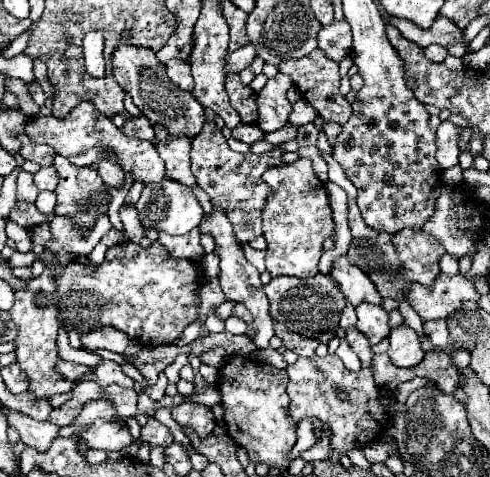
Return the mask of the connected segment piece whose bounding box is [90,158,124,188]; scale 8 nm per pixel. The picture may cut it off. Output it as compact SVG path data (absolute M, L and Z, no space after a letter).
M106 158L92 162L90 168L94 168L94 170L102 176L104 184L108 184L108 186L116 186L116 188L120 188L122 182L124 182L124 170L118 168L118 164L112 164L112 162L106 160Z

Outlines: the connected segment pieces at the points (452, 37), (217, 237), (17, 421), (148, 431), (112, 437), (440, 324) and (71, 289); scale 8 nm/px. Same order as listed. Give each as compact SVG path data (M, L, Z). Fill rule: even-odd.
M438 16L434 20L434 24L428 28L428 30L422 30L422 28L416 28L414 24L410 24L410 20L402 20L402 18L390 18L390 24L394 24L402 34L404 38L416 42L418 46L430 46L430 44L440 44L444 48L448 48L450 44L456 44L456 42L462 42L466 48L470 46L466 40L464 40L464 30L458 28L450 18L446 16Z
M214 208L210 214L204 214L202 216L202 222L198 226L200 234L210 234L216 242L216 248L214 248L214 254L220 258L220 286L226 294L228 300L238 300L242 302L250 314L254 316L254 330L256 330L256 336L254 336L254 344L258 348L266 348L268 346L268 340L274 336L274 322L268 314L268 300L266 300L266 294L262 292L262 282L260 282L260 274L258 270L246 260L244 256L244 250L242 250L242 244L238 242L238 238L234 236L234 230L232 230L232 224L230 220L226 218L226 212L224 210L218 210Z
M6 406L2 408L2 414L6 416L8 426L14 426L18 430L20 440L26 446L32 446L32 448L38 448L38 450L46 450L46 448L50 448L52 440L58 436L58 426L56 424L32 420L30 416L26 416L22 412L16 412L12 408L6 408Z
M148 418L148 422L142 426L142 442L148 442L152 446L166 446L174 440L170 430L162 422L158 422L156 418Z
M96 420L86 432L80 432L78 438L82 438L88 448L104 452L122 450L134 442L128 426L120 420Z
M445 319L431 320L423 323L424 330L429 334L431 343L440 350L460 348L459 344L451 343Z
M122 240L122 244L108 248L104 262L98 266L70 262L68 266L62 268L62 266L58 266L56 256L48 250L44 250L40 254L40 260L42 260L44 268L50 268L54 272L56 290L54 290L52 298L58 306L58 318L68 332L76 330L78 334L86 334L86 332L100 330L104 326L112 326L112 328L128 334L130 338L138 340L144 346L158 346L158 344L174 342L182 334L182 330L192 320L196 320L196 312L198 312L196 290L202 280L198 266L192 264L190 260L172 258L160 242L154 242L148 248L142 248L140 244Z

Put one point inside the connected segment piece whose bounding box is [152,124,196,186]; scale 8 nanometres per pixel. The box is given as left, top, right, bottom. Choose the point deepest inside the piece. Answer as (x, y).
(174, 150)

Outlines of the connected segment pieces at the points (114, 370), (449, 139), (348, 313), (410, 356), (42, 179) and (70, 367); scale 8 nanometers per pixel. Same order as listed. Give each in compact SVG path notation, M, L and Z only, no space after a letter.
M104 360L98 364L98 368L94 368L94 380L100 384L100 386L106 386L106 384L120 384L122 388L132 388L134 386L134 380L130 376L124 374L122 366L112 362L112 360Z
M442 122L436 130L436 160L440 168L450 168L458 164L458 132L452 122Z
M346 304L344 312L342 312L342 318L340 318L340 328L342 330L348 330L356 326L356 312L354 312L354 306L352 304Z
M398 326L392 330L392 344L388 348L388 356L396 366L412 368L424 358L424 350L420 348L418 334L408 326Z
M42 166L36 174L34 174L34 184L38 190L54 190L58 184L58 174L54 172L52 166Z
M60 360L60 362L56 364L56 372L58 372L64 380L68 380L68 382L72 382L72 384L78 384L84 374L92 374L92 368L82 366L82 364L74 364L74 362Z

